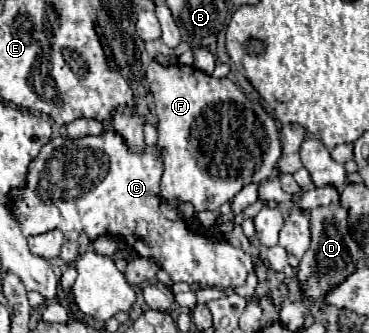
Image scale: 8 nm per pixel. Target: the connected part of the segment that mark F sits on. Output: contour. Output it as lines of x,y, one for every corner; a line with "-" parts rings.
151,61
147,71
145,71
146,82
149,83
149,89
155,97
155,111
157,111
157,119
159,119
159,147
161,147
161,153
163,153
163,165
165,165
165,171
163,171
163,179
161,179
161,195
165,199
181,199
181,201
189,201
193,203
195,211
215,211
219,209
223,203
231,201
245,185
249,183
261,183
265,181
273,169
277,167
277,161
281,157
281,141
279,141
279,129
275,125
275,119
271,115
267,115
263,111
263,107
259,105
259,109
255,107
255,103
251,103
243,91
231,83
227,77
223,79
215,79
195,67
187,67
187,65
159,65
157,61

